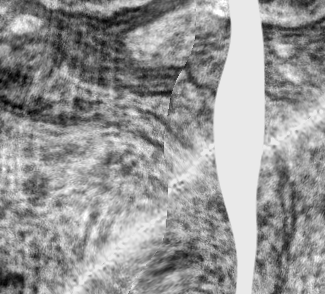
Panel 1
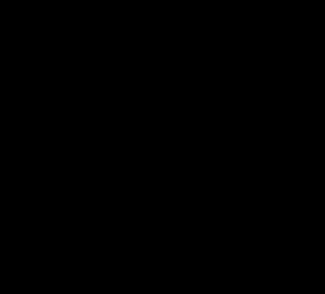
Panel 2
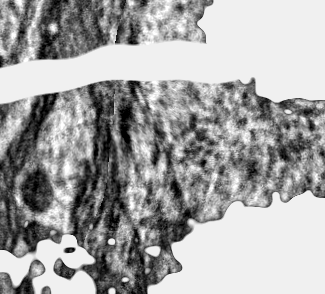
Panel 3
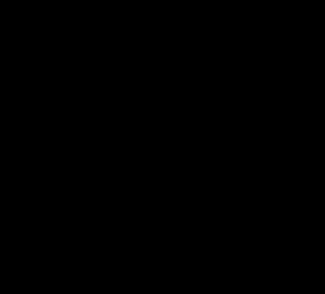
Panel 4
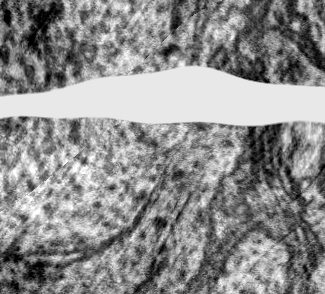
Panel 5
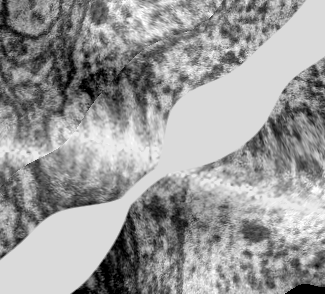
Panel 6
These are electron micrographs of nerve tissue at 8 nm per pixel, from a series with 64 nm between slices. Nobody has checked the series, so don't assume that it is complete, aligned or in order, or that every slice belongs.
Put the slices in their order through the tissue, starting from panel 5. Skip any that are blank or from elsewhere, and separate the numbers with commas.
5, 3, 1, 6

